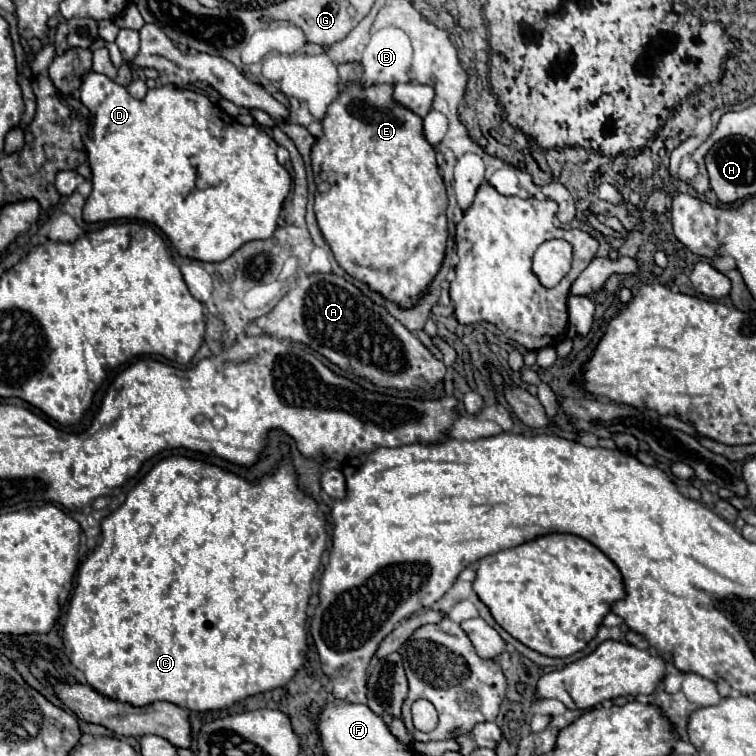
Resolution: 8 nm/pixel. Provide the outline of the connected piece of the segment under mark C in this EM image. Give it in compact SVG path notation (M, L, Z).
M169 457L169 459L163 459L159 461L141 481L139 485L127 495L125 503L113 511L111 515L107 515L103 521L101 521L101 543L97 545L97 549L85 559L85 563L79 567L77 571L77 587L71 595L71 603L69 603L69 609L67 609L67 615L65 615L65 625L63 625L63 645L65 645L65 655L67 659L71 661L73 667L77 667L83 675L85 675L85 681L87 685L91 685L93 689L97 689L97 693L101 693L103 697L109 697L113 701L121 701L121 703L127 703L127 705L137 705L137 707L145 707L145 705L151 705L155 701L169 701L173 705L179 705L183 709L191 709L191 711L217 711L217 709L227 709L231 707L233 703L239 703L251 695L257 695L257 693L265 693L265 691L271 691L271 689L277 689L277 687L283 687L287 685L293 675L297 673L297 669L303 665L303 659L305 659L305 653L307 653L307 635L305 635L305 609L309 605L309 597L311 597L311 581L313 581L313 573L319 569L321 565L321 553L325 551L325 541L327 541L327 533L325 533L325 519L323 515L317 511L317 503L313 499L309 499L307 495L303 495L299 489L297 489L297 479L295 479L295 473L293 473L293 465L289 463L289 459L279 467L279 471L275 475L267 475L263 477L261 481L257 483L247 483L245 479L233 475L233 473L227 473L219 467L213 467L213 465L207 465L207 463L201 463L201 461L195 461L195 459L187 459L187 457Z

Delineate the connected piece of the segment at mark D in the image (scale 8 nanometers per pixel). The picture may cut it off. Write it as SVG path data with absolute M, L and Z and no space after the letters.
M89 71L81 77L83 105L91 111L91 135L87 137L93 193L83 207L87 223L113 219L141 219L157 225L181 257L197 261L225 261L249 241L269 239L275 233L291 175L277 163L277 143L261 125L241 125L207 97L163 85L149 89L143 99L133 99L123 85Z

